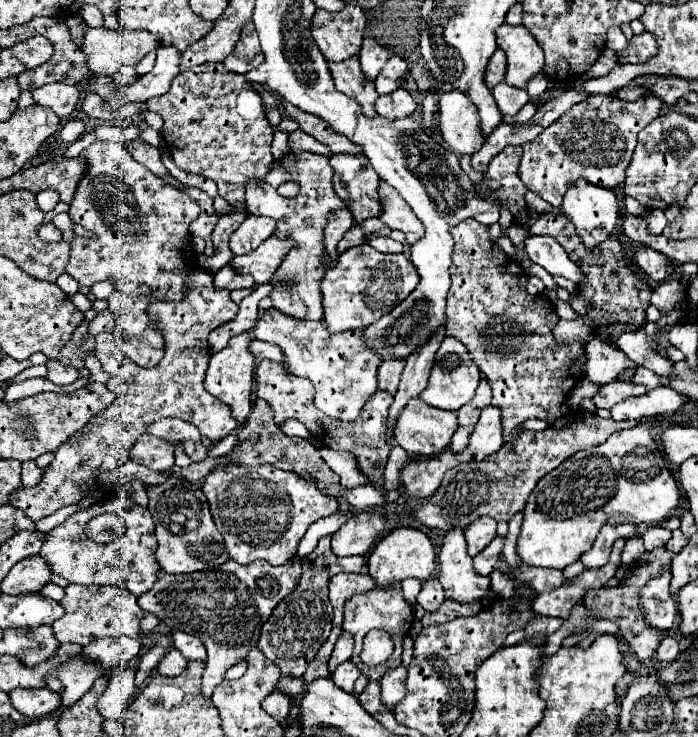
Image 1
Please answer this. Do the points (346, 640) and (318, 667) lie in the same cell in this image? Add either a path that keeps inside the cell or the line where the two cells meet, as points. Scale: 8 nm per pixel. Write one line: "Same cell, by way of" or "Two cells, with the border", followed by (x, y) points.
Two cells, with the border (330, 674), (328, 670), (328, 662), (331, 658), (331, 653), (333, 652), (335, 643), (337, 643), (343, 631)

